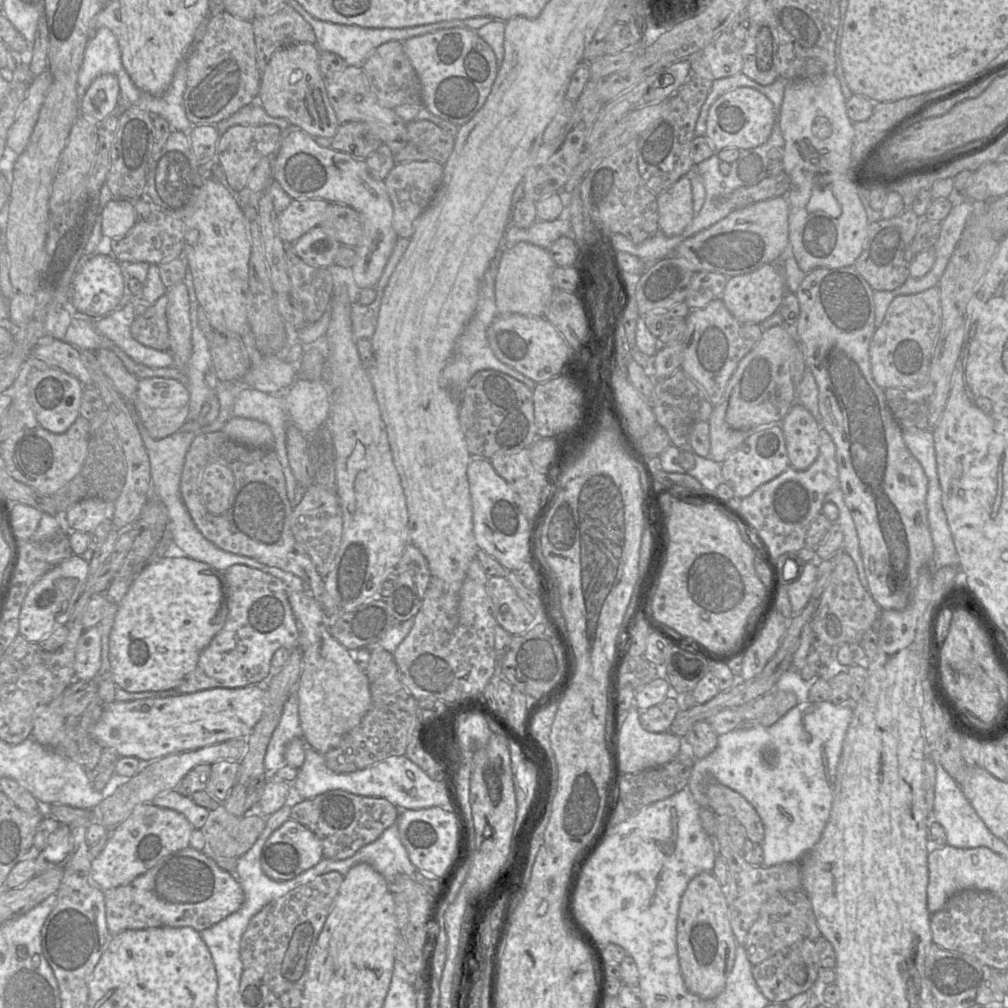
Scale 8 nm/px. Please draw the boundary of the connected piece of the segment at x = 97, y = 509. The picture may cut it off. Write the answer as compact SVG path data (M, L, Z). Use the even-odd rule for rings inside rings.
M99 498L75 503L66 511L68 530L90 533L101 523L112 519L114 503Z

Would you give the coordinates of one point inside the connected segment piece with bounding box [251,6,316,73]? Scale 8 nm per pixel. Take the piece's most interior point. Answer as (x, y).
(286, 27)

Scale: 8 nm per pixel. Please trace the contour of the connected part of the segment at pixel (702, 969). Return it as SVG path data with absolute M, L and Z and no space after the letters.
M702 872L688 883L678 911L676 944L687 990L707 1000L717 997L733 968L738 944L730 925L724 887L712 872Z

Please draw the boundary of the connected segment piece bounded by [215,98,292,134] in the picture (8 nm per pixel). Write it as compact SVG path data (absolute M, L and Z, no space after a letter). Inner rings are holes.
M257 98L252 103L244 106L229 118L218 122L215 126L218 129L219 133L223 134L230 127L236 125L242 126L275 125L281 130L286 130L289 127L292 127L291 124L284 118L274 118L268 116L264 109L258 103Z

